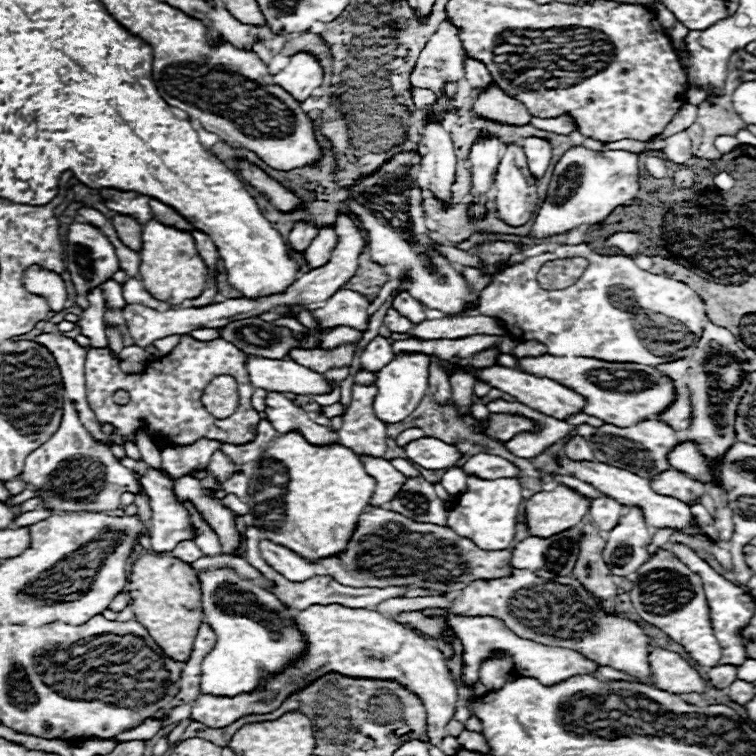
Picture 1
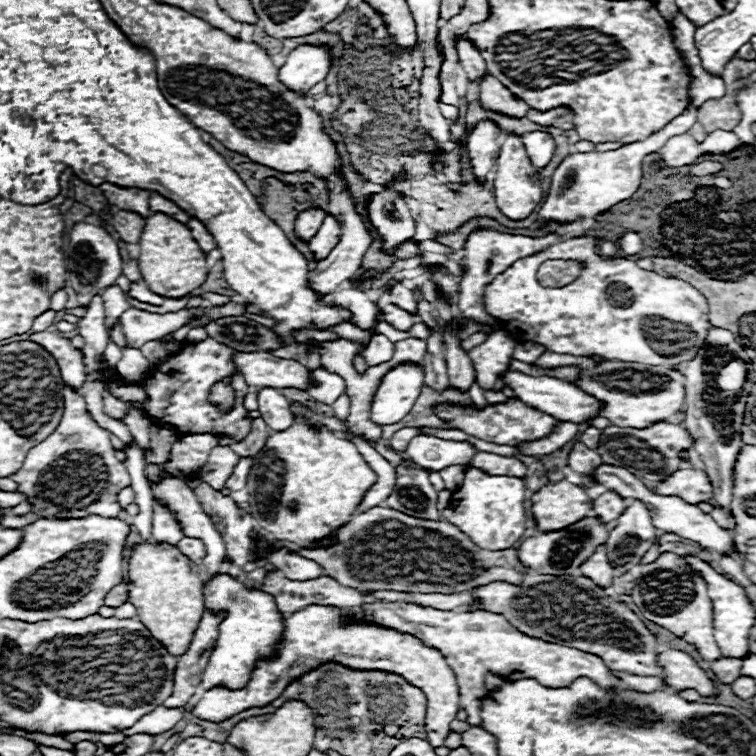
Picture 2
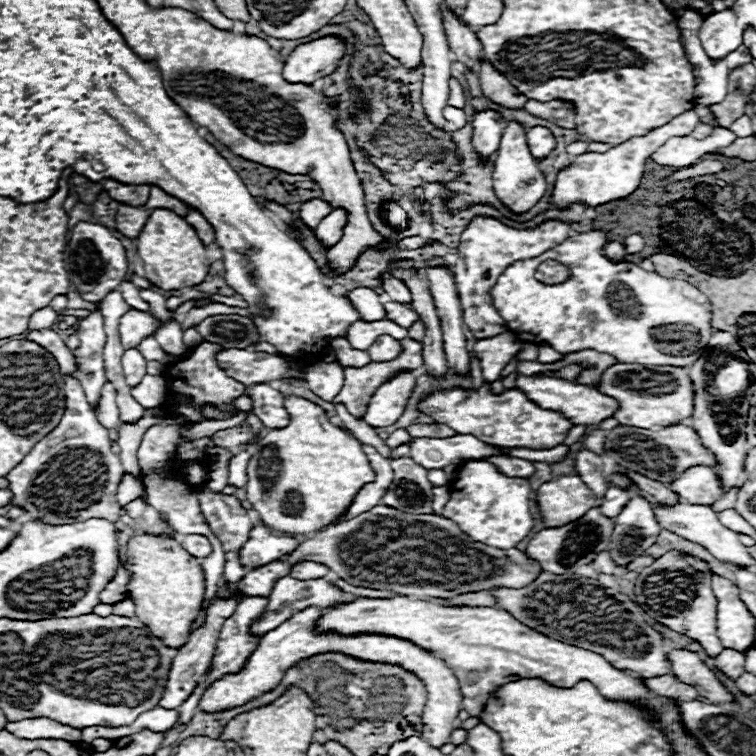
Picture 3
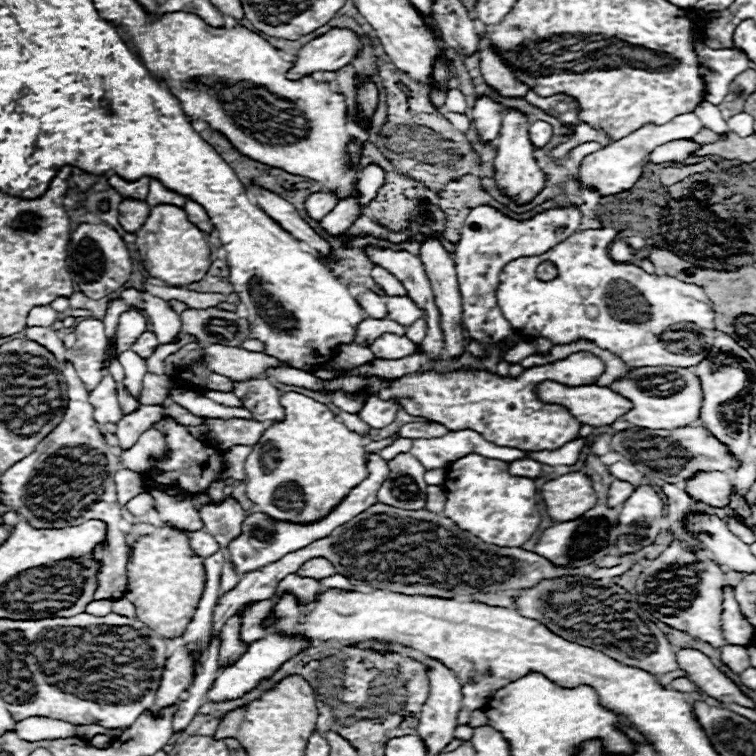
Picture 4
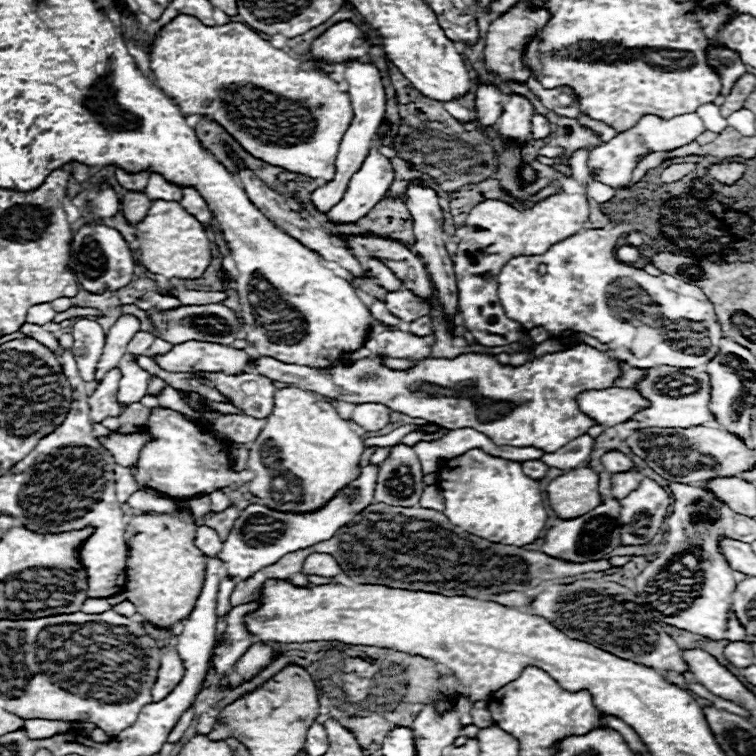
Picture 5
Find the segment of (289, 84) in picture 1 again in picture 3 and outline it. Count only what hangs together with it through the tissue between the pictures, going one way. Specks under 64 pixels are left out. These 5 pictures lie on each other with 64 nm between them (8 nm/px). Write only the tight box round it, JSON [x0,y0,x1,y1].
[284,36,344,84]

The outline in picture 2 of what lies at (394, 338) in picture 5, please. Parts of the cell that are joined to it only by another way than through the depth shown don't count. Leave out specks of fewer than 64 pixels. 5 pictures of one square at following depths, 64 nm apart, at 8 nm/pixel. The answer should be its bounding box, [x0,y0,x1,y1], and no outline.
[362,334,394,366]

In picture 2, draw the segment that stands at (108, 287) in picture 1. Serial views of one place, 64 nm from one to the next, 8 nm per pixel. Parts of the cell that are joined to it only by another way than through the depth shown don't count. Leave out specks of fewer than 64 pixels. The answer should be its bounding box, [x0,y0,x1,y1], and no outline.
[102,284,130,326]

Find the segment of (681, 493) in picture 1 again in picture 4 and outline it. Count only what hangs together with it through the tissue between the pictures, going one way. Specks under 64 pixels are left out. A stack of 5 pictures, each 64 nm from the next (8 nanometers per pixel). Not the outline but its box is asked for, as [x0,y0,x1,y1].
[684,472,748,518]

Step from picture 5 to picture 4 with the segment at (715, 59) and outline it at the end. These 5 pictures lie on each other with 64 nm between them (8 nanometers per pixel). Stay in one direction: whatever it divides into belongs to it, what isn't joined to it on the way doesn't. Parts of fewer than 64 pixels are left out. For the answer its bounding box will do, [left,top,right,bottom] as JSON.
[696,42,750,104]

